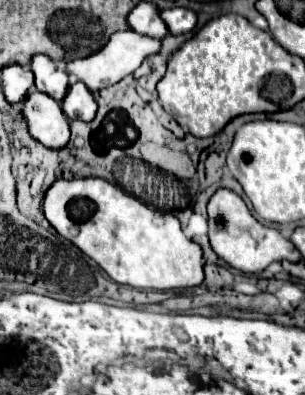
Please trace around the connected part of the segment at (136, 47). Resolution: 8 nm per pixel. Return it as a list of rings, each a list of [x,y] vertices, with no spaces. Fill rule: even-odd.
[[[134,31],[112,33],[110,41],[100,49],[100,53],[92,53],[90,57],[74,59],[74,61],[66,63],[66,71],[72,79],[82,81],[90,91],[100,91],[104,87],[110,87],[110,85],[118,83],[126,75],[134,73],[140,67],[140,63],[144,61],[144,57],[148,57],[152,53],[158,53],[158,49],[160,49],[160,39],[150,39],[150,37],[138,35]]]

